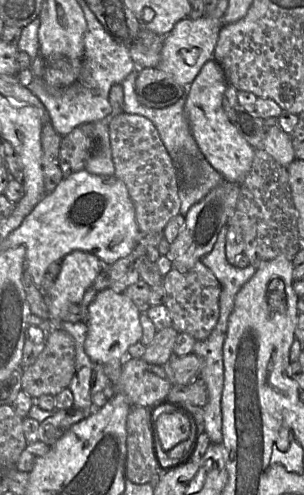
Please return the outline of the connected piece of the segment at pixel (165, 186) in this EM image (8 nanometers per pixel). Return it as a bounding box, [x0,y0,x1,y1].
[108,113,180,234]

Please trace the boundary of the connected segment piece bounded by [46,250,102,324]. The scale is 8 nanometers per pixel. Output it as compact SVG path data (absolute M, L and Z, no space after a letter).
M73 251L61 260L61 269L52 288L46 292L46 302L52 324L63 322L70 303L80 304L102 269L100 260L91 253Z

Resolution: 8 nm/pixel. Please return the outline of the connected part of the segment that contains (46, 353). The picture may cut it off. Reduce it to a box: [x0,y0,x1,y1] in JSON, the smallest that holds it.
[21,328,75,399]

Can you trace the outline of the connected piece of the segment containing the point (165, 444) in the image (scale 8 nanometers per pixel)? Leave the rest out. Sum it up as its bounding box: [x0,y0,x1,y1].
[154,412,191,452]

